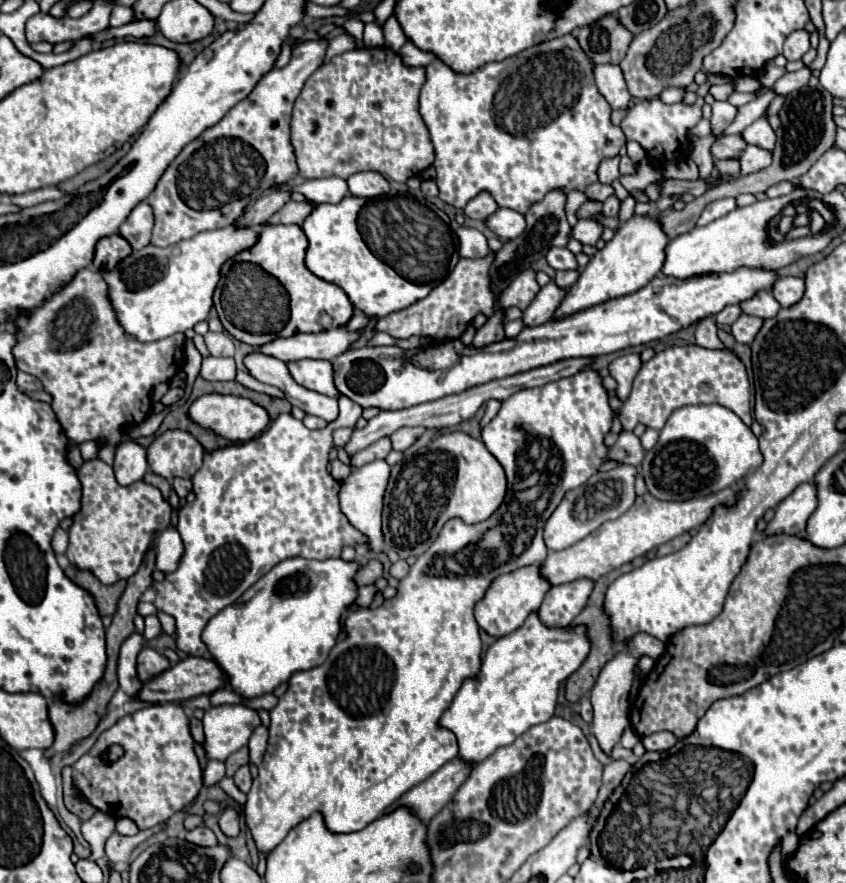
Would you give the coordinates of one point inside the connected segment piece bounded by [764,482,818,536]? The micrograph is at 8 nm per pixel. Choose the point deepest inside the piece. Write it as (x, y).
(792, 513)

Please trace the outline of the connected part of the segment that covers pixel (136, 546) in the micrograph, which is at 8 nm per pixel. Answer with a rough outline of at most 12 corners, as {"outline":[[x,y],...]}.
{"outline":[[100,458],[78,470],[68,560],[104,584],[130,578],[168,528],[144,480]]}

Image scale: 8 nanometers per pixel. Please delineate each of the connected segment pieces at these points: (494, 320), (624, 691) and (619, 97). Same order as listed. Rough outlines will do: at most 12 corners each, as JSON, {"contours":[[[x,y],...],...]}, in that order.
{"contours":[[[496,310],[480,330],[476,330],[474,348],[506,338],[502,316]],[[636,634],[602,668],[590,724],[604,754],[630,726],[628,692],[642,654],[664,642]],[[614,64],[594,68],[600,94],[612,110],[630,102],[622,70]]]}

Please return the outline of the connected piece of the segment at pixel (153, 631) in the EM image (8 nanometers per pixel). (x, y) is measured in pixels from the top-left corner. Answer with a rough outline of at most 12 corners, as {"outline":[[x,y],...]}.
{"outline":[[146,616],[146,640],[162,632],[156,616]]}

